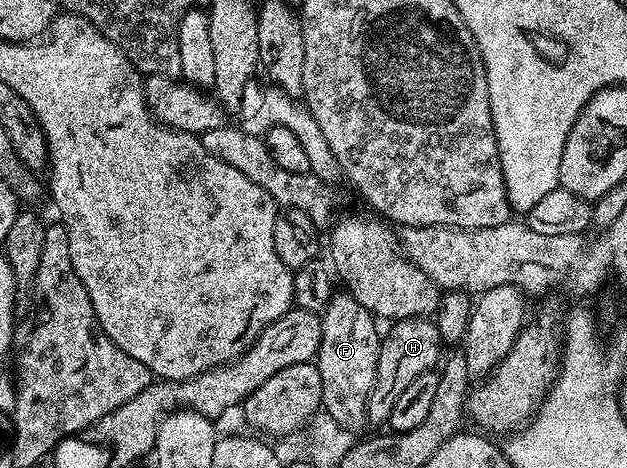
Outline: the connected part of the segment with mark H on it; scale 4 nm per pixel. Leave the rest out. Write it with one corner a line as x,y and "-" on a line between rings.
430,319
396,320
388,328
391,329
385,332
379,342
377,374
373,382
373,390
367,399
367,419
372,425
379,424
382,420
383,423
390,421
393,406
396,405
399,395
409,387
409,382
413,382
417,374
432,371
440,363
439,331

